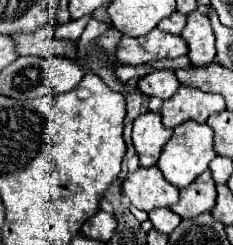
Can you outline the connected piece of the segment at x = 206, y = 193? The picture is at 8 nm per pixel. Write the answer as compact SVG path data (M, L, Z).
M210 171L198 175L194 183L180 189L180 201L170 209L180 217L196 217L200 213L212 211L216 203L216 183Z

